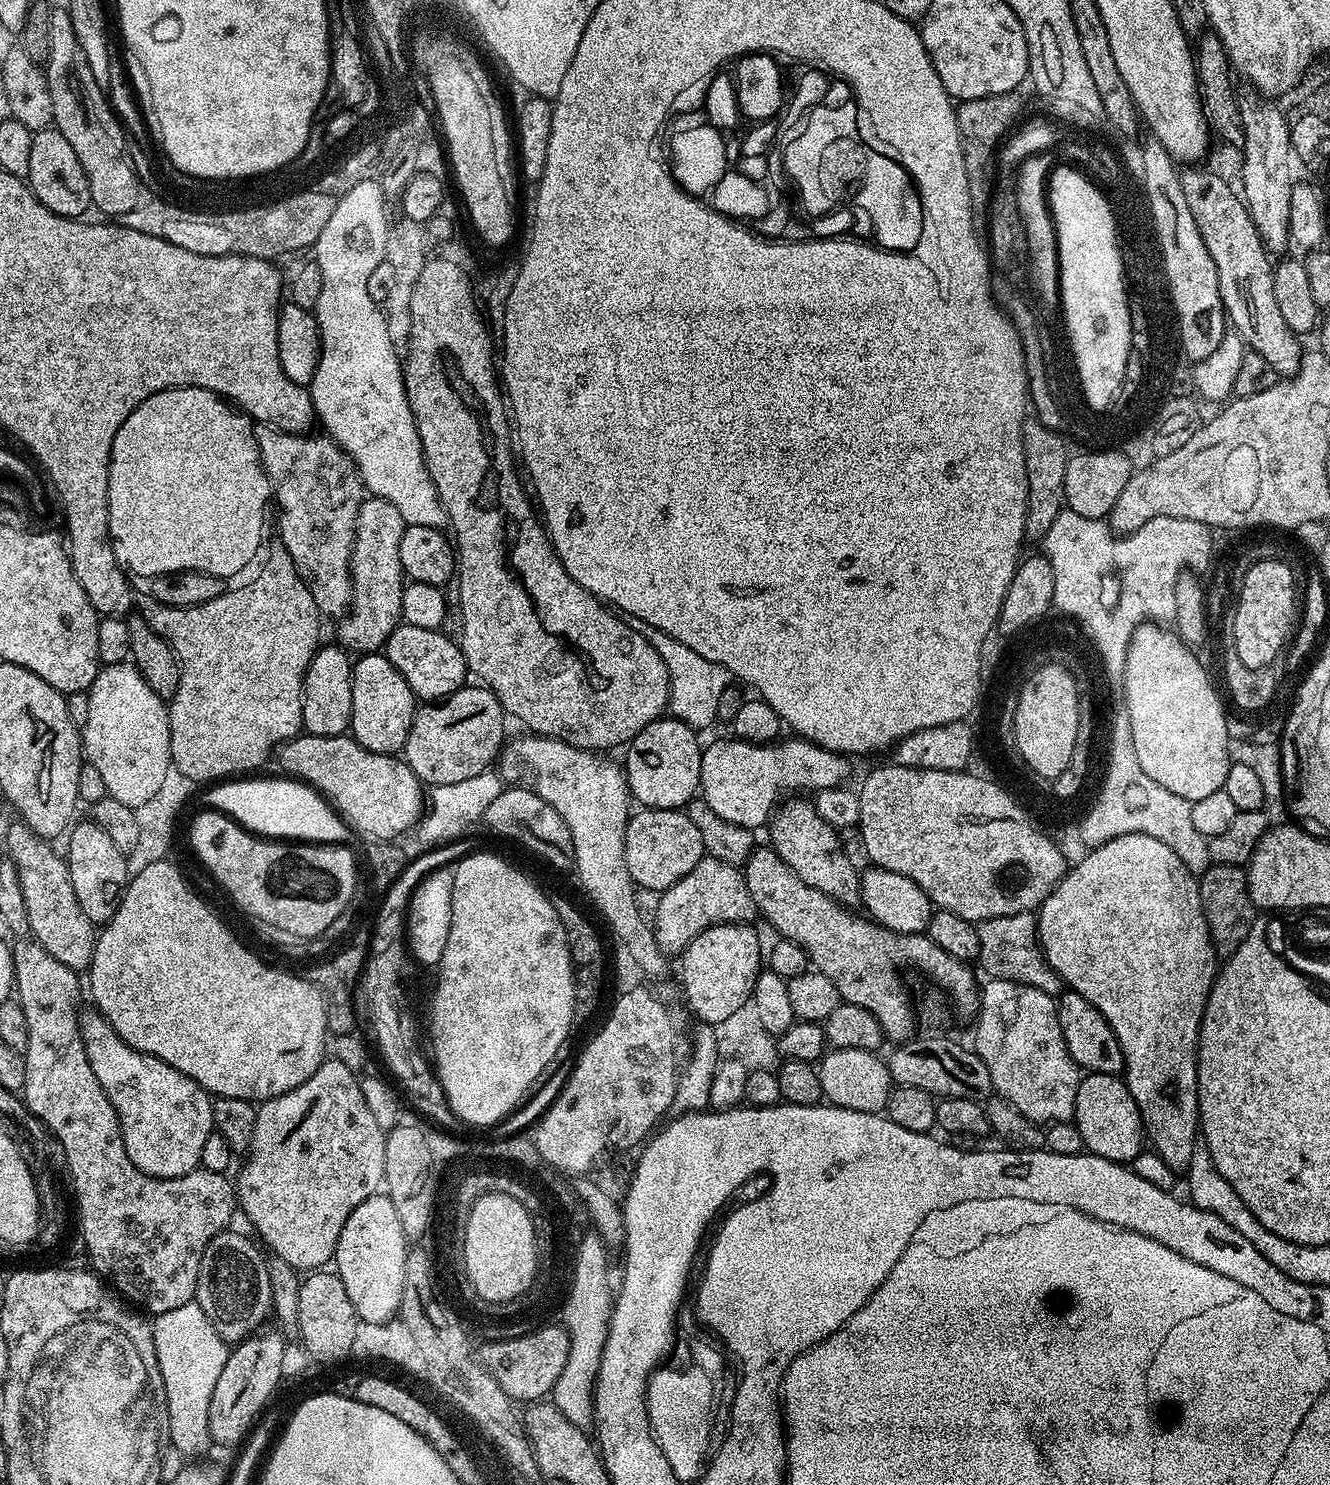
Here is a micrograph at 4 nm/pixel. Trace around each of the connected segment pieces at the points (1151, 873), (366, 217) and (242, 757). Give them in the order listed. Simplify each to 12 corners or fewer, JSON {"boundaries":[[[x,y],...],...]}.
{"boundaries":[[[1122,834],[1035,913],[1106,1018],[1147,1143],[1198,1142],[1218,971],[1200,882]],[[379,179],[314,245],[310,385],[323,431],[405,525],[448,516],[367,278],[385,261]],[[279,539],[218,598],[138,608],[180,663],[171,763],[301,735],[322,617]]]}

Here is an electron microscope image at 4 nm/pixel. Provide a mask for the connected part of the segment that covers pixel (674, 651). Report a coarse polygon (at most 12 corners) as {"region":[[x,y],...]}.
{"region":[[629,616],[666,666],[667,711],[697,730],[733,683],[718,662]]}

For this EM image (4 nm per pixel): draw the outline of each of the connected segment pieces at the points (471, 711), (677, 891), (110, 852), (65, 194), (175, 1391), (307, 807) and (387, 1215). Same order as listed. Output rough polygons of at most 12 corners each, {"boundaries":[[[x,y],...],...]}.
{"boundaries":[[[483,686],[417,707],[402,759],[425,785],[489,771],[506,713]],[[704,859],[659,893],[661,952],[758,913],[735,864]],[[94,822],[71,825],[66,859],[82,914],[116,913],[128,857]],[[55,126],[32,133],[26,183],[54,214],[92,208],[78,154]],[[194,1302],[151,1321],[167,1439],[203,1457],[229,1345]],[[232,778],[209,809],[264,838],[343,845],[354,836],[315,788]],[[394,1202],[354,1206],[334,1271],[363,1323],[399,1313],[410,1244]]]}

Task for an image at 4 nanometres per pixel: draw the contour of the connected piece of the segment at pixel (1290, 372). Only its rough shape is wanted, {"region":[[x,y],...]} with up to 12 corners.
{"region":[[1181,171],[1226,320],[1284,378],[1304,357],[1241,193]]}

